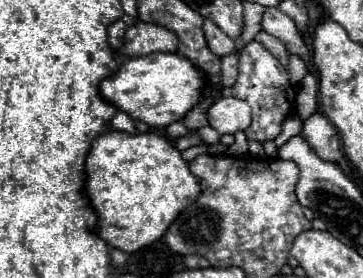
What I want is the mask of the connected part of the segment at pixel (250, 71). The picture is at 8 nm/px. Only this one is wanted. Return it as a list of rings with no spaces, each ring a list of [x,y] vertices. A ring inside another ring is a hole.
[[[255,40],[249,42],[247,46],[243,46],[241,50],[237,50],[239,56],[239,78],[237,78],[237,86],[233,84],[233,96],[239,100],[245,100],[251,106],[253,112],[253,120],[251,126],[245,130],[247,138],[253,140],[267,140],[267,138],[275,138],[281,132],[281,122],[283,118],[293,112],[293,104],[295,104],[295,92],[291,90],[291,82],[289,82],[289,74],[287,68],[279,64],[277,58],[273,58],[261,44],[257,44]]]

